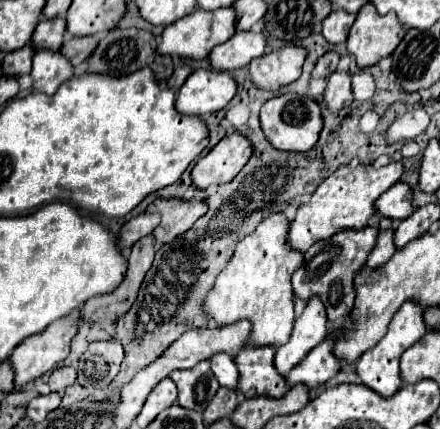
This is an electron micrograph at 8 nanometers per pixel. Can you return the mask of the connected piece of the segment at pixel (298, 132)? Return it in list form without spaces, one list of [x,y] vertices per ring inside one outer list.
[[[281,94],[271,100],[267,100],[261,106],[261,128],[267,136],[267,140],[277,148],[277,150],[295,150],[295,152],[305,152],[315,146],[319,140],[319,132],[323,128],[323,118],[321,118],[321,108],[311,96],[299,96],[299,94]]]

